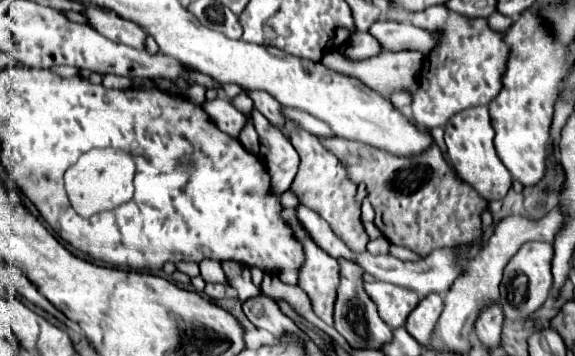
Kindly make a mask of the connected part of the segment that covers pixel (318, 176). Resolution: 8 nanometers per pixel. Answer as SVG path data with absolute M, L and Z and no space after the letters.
M290 120L284 126L284 134L288 136L288 140L292 142L292 146L296 148L296 152L300 156L298 174L292 180L290 190L298 196L300 204L304 204L310 210L314 210L316 214L320 214L332 226L334 234L340 240L344 240L344 244L350 250L356 250L356 254L366 252L366 244L370 242L370 238L368 238L368 234L366 234L366 230L364 230L364 226L360 222L360 204L354 200L356 184L352 184L346 178L342 162L332 152L328 152L314 134L306 132L304 128L296 126Z

